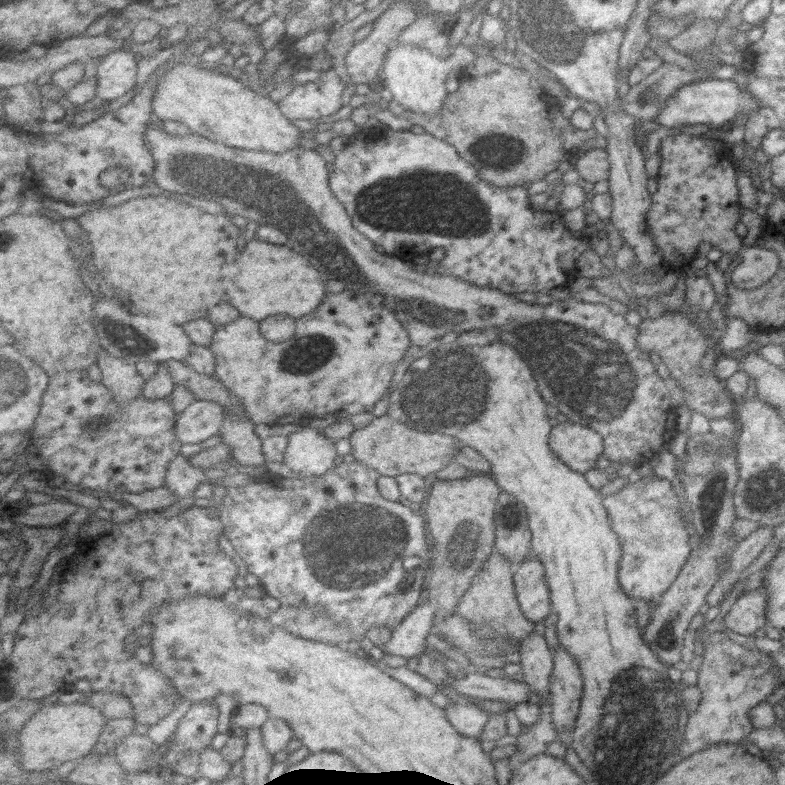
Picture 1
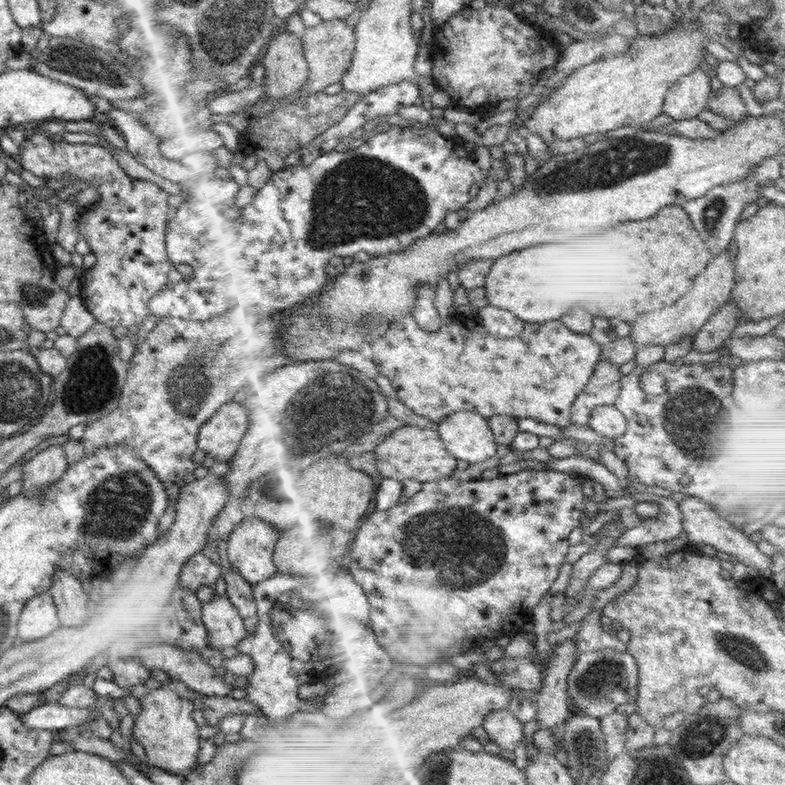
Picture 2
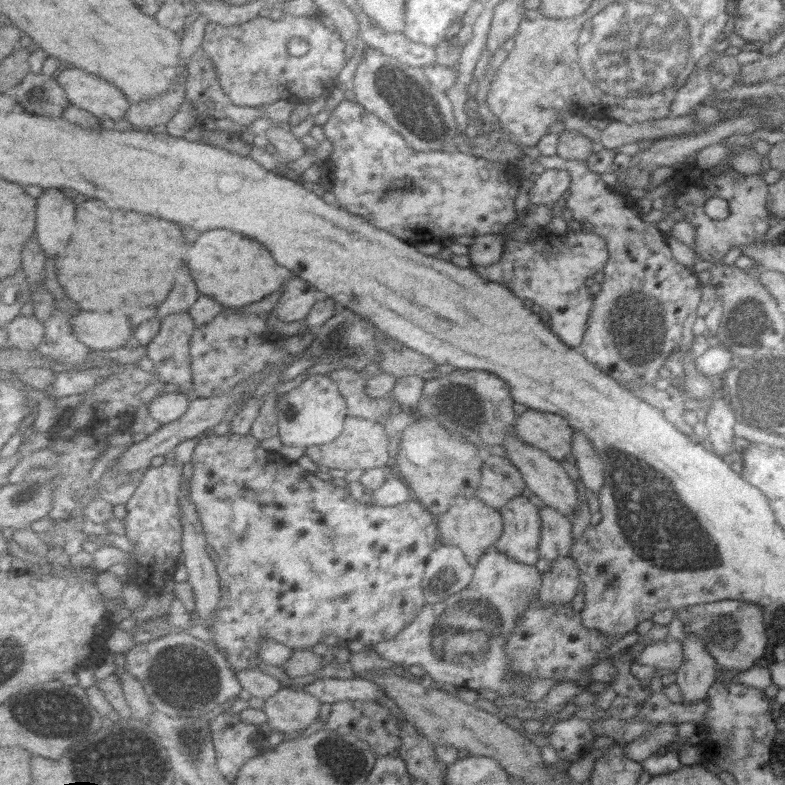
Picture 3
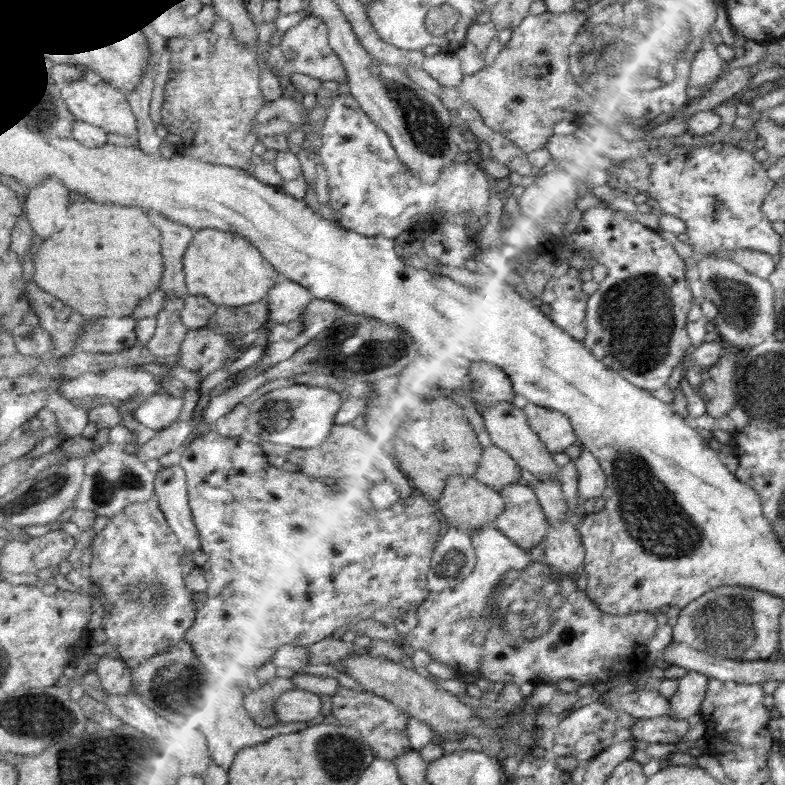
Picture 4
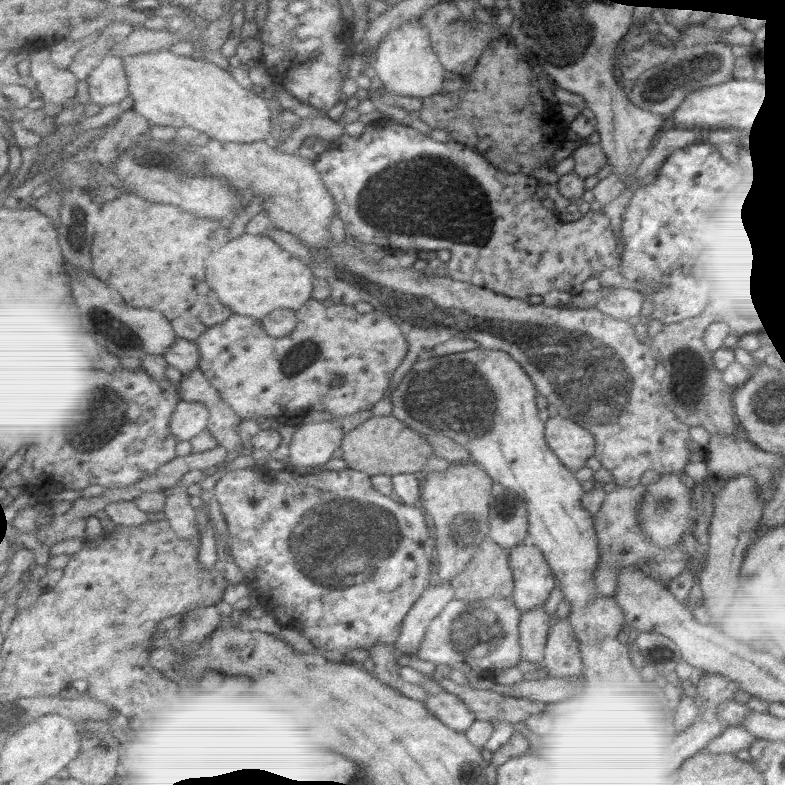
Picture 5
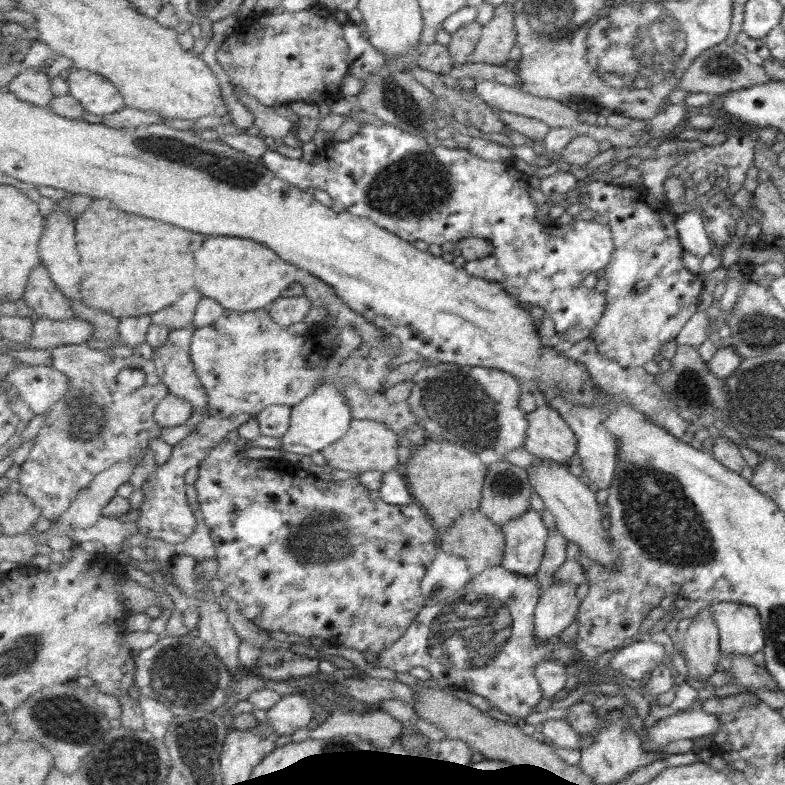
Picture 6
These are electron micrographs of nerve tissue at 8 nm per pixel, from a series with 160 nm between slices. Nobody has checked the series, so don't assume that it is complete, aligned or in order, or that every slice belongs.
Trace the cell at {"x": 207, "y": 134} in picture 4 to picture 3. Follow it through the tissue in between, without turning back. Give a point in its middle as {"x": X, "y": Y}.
{"x": 253, "y": 61}

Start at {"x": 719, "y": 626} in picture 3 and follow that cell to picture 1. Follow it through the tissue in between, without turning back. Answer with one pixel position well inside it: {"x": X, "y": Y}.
{"x": 747, "y": 614}

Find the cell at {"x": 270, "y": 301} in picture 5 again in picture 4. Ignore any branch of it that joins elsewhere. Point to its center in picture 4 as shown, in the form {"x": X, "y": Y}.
{"x": 228, "y": 269}

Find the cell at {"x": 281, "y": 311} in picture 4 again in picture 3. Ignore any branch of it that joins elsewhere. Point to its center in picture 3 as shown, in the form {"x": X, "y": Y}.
{"x": 300, "y": 298}

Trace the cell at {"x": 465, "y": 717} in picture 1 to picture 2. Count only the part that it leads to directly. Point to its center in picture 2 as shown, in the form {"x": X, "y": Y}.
{"x": 342, "y": 701}

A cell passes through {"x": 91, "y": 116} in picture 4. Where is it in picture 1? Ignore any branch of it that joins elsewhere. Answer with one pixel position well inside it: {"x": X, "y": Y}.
{"x": 118, "y": 73}

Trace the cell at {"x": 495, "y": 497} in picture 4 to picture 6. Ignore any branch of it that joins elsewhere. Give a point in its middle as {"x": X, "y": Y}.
{"x": 474, "y": 536}

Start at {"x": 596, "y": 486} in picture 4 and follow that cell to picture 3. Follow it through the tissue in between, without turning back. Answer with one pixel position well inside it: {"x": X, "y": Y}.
{"x": 591, "y": 468}

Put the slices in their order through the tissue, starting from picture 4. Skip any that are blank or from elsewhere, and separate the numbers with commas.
4, 3, 6, 2, 5, 1

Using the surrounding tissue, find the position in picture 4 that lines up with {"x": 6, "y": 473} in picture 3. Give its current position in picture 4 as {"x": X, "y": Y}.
{"x": 2, "y": 479}

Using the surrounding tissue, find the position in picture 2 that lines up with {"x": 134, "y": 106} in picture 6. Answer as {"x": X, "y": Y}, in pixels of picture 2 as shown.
{"x": 652, "y": 113}

